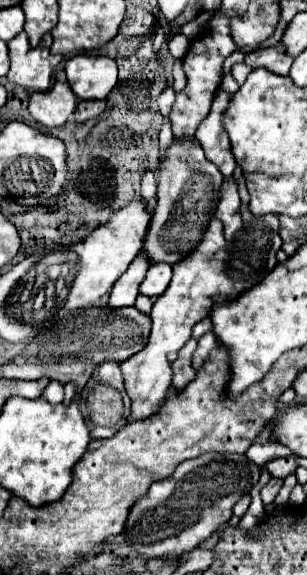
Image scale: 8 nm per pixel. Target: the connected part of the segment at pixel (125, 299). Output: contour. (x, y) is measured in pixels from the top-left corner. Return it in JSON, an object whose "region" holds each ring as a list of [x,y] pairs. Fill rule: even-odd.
{"region":[[[139,254],[139,258],[135,258],[135,262],[131,262],[131,266],[127,268],[127,272],[123,274],[123,278],[119,278],[119,282],[115,282],[113,290],[111,290],[111,298],[109,304],[119,308],[119,306],[133,306],[135,298],[139,294],[139,286],[145,278],[147,268],[151,266],[151,260],[147,254]]]}

